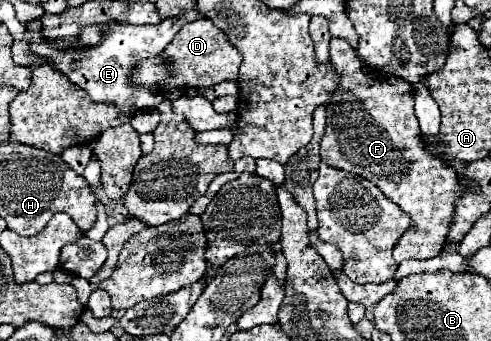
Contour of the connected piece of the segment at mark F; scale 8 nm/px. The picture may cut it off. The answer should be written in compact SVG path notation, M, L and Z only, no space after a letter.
M332 39L330 41L330 61L334 69L340 73L340 85L332 95L332 105L328 105L328 115L326 115L326 133L320 143L320 155L322 161L328 163L334 169L350 171L354 175L360 175L368 181L372 181L380 191L396 203L404 213L412 217L412 229L404 233L404 237L398 241L394 249L396 261L404 259L432 259L438 253L442 253L450 221L454 215L454 203L460 195L460 183L458 183L458 173L450 167L444 165L438 157L434 157L420 141L420 127L412 109L412 93L398 93L400 89L406 89L406 83L400 81L396 87L388 83L386 79L380 79L372 71L366 69L366 65L356 57L354 49L344 41L344 39Z

